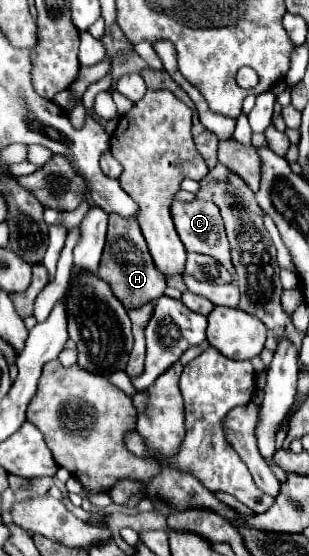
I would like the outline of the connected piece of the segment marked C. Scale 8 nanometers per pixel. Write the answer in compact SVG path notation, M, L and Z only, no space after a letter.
M192 200L192 202L172 202L170 206L172 222L176 226L176 232L186 248L186 252L196 252L196 254L208 254L216 258L218 262L224 262L228 270L232 270L232 258L230 258L230 248L228 248L228 238L224 230L224 222L220 218L220 210L214 202L202 202L202 200Z

